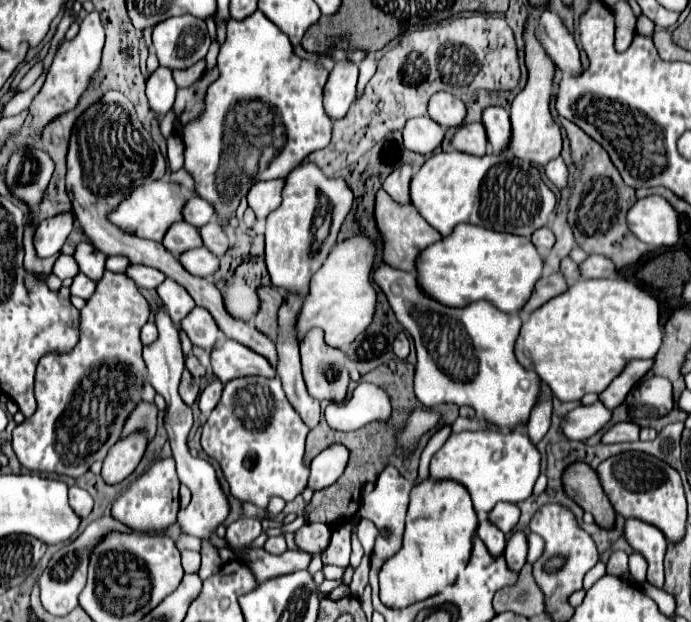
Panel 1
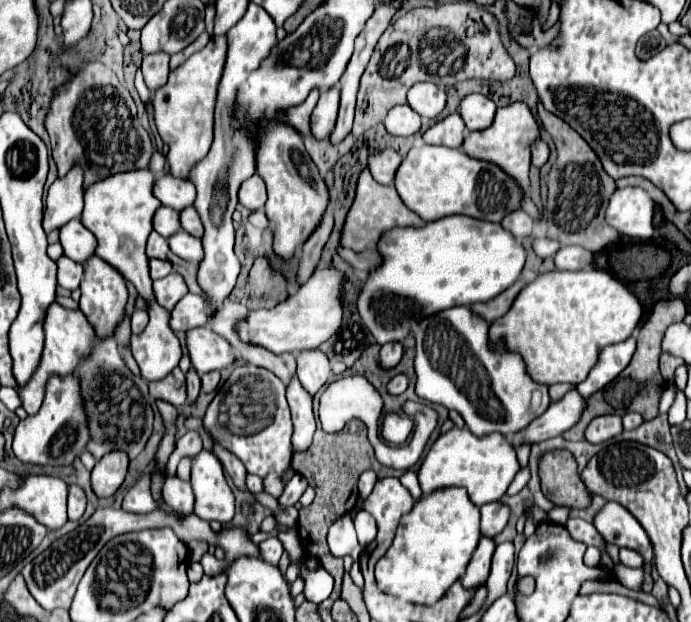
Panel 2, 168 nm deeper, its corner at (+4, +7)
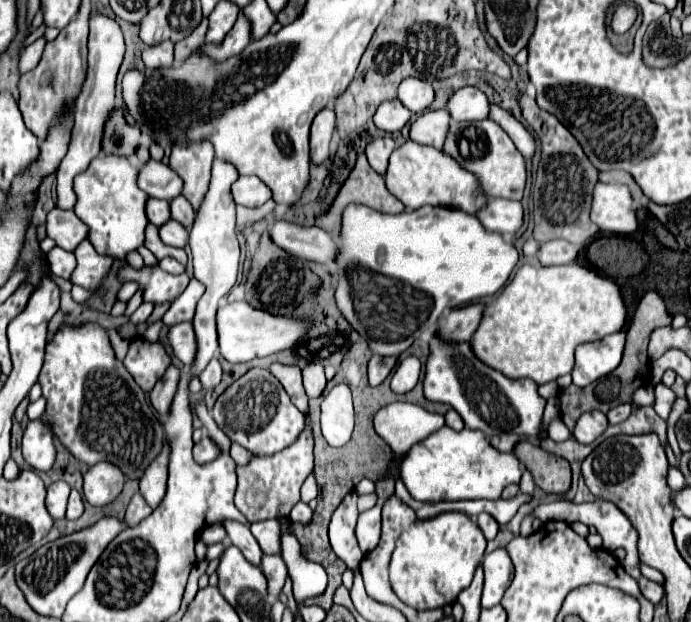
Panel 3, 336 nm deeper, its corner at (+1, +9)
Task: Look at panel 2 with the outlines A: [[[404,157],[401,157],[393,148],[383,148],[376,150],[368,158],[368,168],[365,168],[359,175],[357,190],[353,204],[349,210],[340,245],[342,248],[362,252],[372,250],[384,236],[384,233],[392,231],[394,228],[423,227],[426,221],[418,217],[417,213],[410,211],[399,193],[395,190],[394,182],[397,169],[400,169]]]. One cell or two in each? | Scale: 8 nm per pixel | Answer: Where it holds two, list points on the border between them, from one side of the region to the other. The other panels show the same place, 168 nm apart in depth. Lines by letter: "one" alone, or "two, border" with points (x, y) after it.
A: two, border (368, 168), (370, 175), (379, 183), (393, 186)

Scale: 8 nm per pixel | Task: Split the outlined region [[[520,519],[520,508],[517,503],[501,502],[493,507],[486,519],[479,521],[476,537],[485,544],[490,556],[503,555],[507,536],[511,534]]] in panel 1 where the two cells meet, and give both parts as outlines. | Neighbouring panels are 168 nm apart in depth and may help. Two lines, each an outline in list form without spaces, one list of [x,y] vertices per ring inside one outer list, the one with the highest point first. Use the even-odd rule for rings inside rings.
[[[497,503],[497,505],[493,507],[493,510],[487,514],[486,519],[493,524],[493,527],[496,527],[509,536],[520,519],[520,508],[517,507],[517,503]]]
[[[487,519],[479,521],[476,537],[479,537],[482,544],[485,544],[490,556],[498,557],[503,555],[506,547],[507,535],[496,527],[493,527],[493,524],[488,522]]]

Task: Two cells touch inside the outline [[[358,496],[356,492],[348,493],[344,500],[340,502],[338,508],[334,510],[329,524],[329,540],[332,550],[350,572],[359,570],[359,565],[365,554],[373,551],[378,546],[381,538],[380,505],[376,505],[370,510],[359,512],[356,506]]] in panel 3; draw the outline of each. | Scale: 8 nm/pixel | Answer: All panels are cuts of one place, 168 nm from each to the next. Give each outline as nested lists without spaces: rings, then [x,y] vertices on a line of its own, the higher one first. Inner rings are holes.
[[[356,492],[348,493],[334,510],[329,524],[329,540],[332,550],[350,572],[359,570],[361,560],[365,557],[355,535],[359,515],[356,506],[358,496]]]
[[[380,505],[359,512],[355,535],[362,554],[373,551],[380,541]]]

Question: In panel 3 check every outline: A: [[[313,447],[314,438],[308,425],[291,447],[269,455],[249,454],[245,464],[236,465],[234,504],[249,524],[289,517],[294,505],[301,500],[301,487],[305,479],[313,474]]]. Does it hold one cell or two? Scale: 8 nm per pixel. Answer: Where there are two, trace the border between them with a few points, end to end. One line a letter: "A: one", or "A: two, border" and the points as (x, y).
A: one

